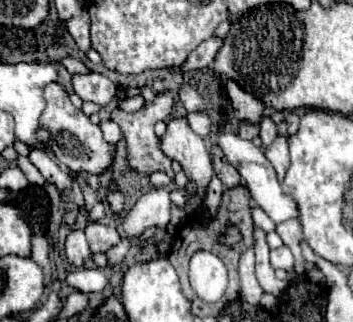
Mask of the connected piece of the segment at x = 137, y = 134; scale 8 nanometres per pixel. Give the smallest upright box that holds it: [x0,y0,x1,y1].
[111,94,175,176]

